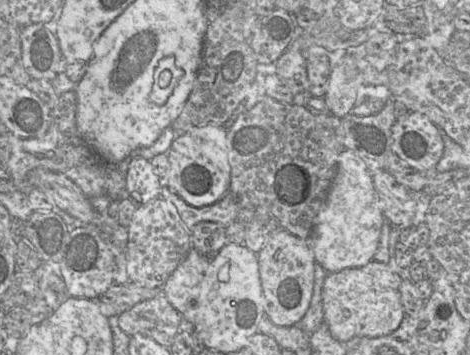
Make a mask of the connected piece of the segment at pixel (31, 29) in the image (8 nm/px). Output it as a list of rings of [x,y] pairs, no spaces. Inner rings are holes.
[[[43,23],[22,27],[21,58],[25,70],[34,79],[52,81],[63,71],[64,60],[58,40]]]

